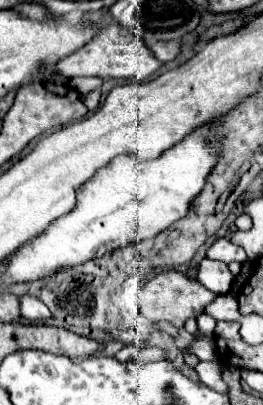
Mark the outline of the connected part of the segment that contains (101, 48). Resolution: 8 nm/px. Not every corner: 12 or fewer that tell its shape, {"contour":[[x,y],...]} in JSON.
{"contour":[[118,24],[56,64],[66,78],[138,78],[162,68]]}

